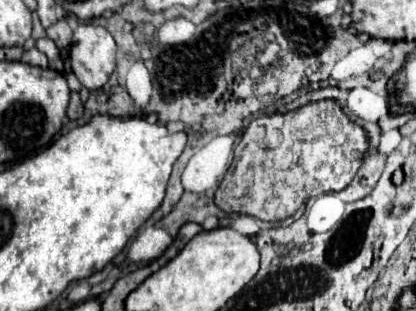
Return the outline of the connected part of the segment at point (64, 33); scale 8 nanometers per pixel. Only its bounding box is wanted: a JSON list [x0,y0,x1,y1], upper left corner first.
[46,19,72,57]

